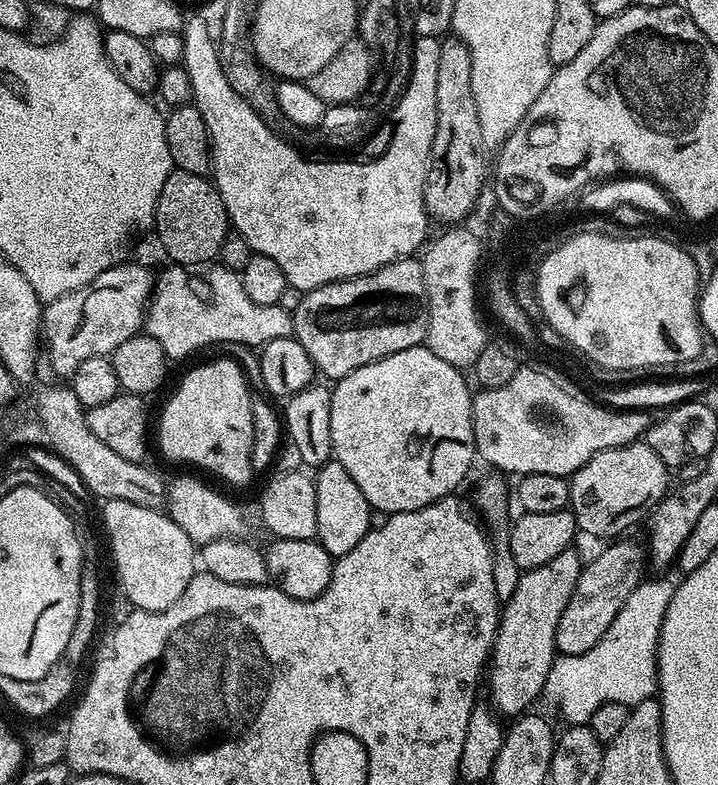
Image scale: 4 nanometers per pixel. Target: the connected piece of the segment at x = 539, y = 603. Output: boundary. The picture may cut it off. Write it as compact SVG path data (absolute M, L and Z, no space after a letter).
M575 547L562 550L558 558L550 558L537 568L529 568L521 575L518 587L514 589L514 594L503 601L500 614L500 624L496 627L496 640L492 643L490 653L490 667L486 672L486 688L492 695L490 704L501 717L515 718L527 713L528 708L535 700L541 699L544 683L550 674L550 666L555 662L558 655L556 651L556 631L558 630L558 618L562 618L562 610L566 610L566 602L570 602L570 594L574 594L574 586L580 577L582 559L576 553Z

